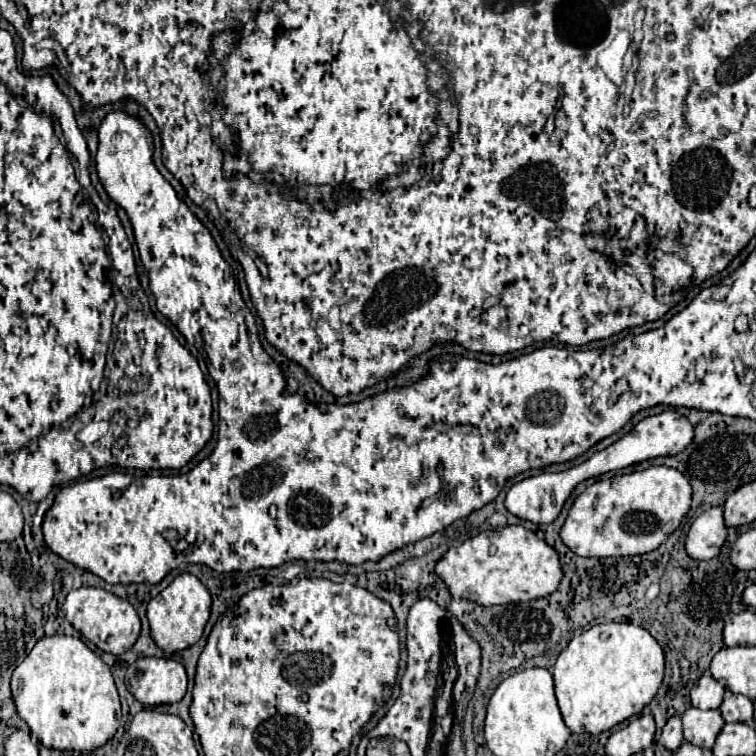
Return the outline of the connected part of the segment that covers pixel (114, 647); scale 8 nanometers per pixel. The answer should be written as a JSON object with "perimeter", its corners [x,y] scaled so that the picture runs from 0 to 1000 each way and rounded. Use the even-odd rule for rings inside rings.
{"perimeter":[[[106,776],[106,779],[93,782],[82,800],[82,808],[85,808],[90,824],[101,835],[106,835],[130,858],[148,864],[148,866],[161,866],[164,861],[169,861],[185,840],[185,819],[183,819],[183,811],[177,808],[177,803],[169,795],[164,795],[138,779]]]}

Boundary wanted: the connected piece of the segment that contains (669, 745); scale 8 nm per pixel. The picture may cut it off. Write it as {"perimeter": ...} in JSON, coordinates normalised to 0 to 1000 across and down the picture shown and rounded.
{"perimeter":[[[886,948],[876,964],[873,972],[873,983],[884,991],[884,993],[894,993],[902,983],[902,956],[899,948]]]}

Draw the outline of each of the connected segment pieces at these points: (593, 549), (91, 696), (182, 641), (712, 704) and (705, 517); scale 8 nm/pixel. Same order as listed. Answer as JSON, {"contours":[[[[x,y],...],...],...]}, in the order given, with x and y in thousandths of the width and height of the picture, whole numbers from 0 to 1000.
{"contours":[[[[878,615],[794,634],[762,657],[741,700],[741,713],[767,737],[852,734],[870,726],[899,694],[913,673],[913,657],[910,634]]],[[[69,840],[53,845],[16,893],[16,922],[24,946],[66,991],[122,993],[156,964],[156,914],[146,882],[103,843]]],[[[254,758],[235,761],[212,787],[206,787],[196,798],[193,813],[198,821],[201,845],[220,864],[233,864],[233,861],[254,856],[257,851],[265,848],[265,843],[270,837],[270,829],[272,829],[275,816],[278,816],[278,800],[280,800],[278,784],[262,769],[262,763],[257,763]]],[[[931,890],[913,914],[915,933],[923,938],[950,938],[958,919],[960,911],[939,890]]],[[[955,671],[934,673],[913,697],[907,708],[907,731],[915,739],[942,739],[952,731],[960,716],[960,694],[955,684]]]]}

